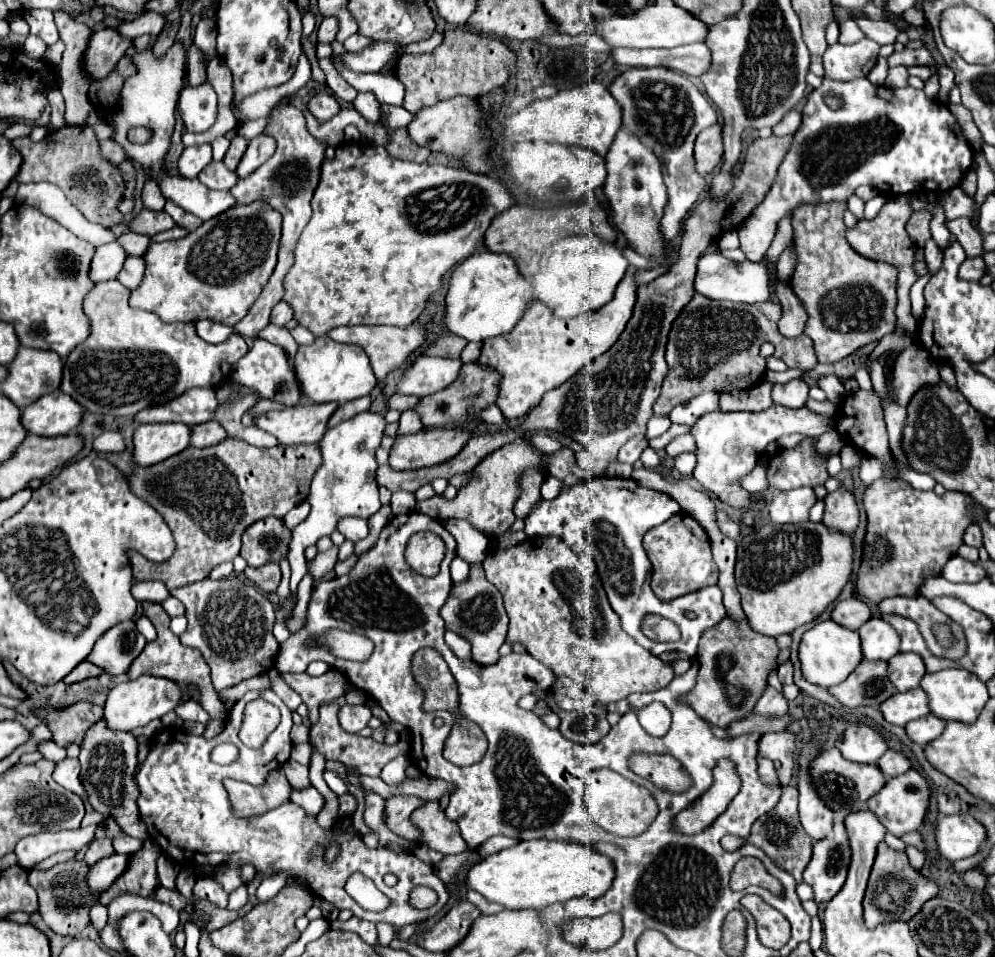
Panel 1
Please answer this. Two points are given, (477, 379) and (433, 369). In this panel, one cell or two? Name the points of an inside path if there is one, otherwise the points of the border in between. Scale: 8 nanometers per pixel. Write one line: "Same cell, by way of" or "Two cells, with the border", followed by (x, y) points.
Two cells, with the border (419, 399), (424, 396), (431, 396), (450, 386), (458, 377), (463, 364)

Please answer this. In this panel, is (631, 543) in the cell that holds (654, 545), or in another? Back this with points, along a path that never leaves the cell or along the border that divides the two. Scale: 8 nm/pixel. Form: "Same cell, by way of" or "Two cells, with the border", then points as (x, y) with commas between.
Two cells, with the border (650, 580), (652, 565), (643, 547), (643, 537), (654, 526), (663, 524), (674, 514), (681, 512)

